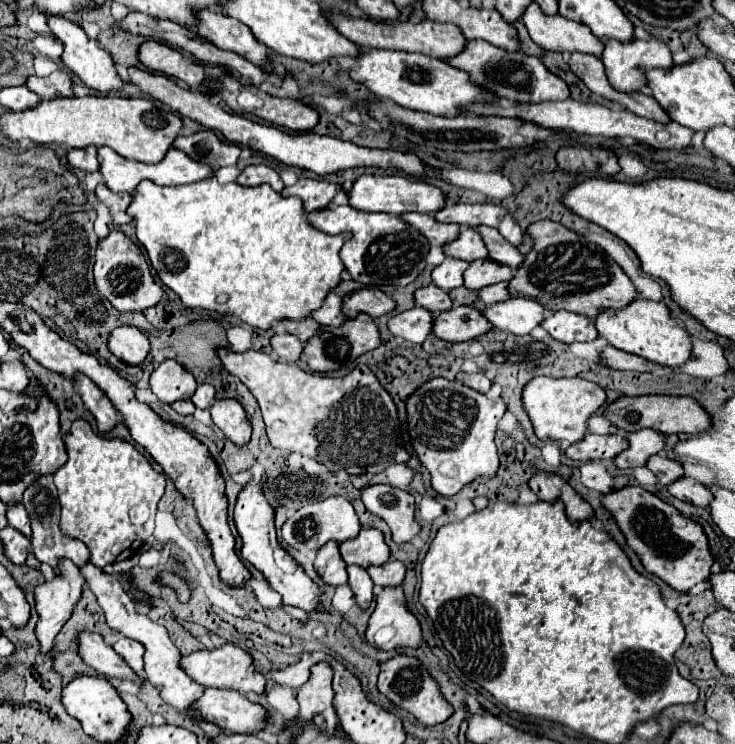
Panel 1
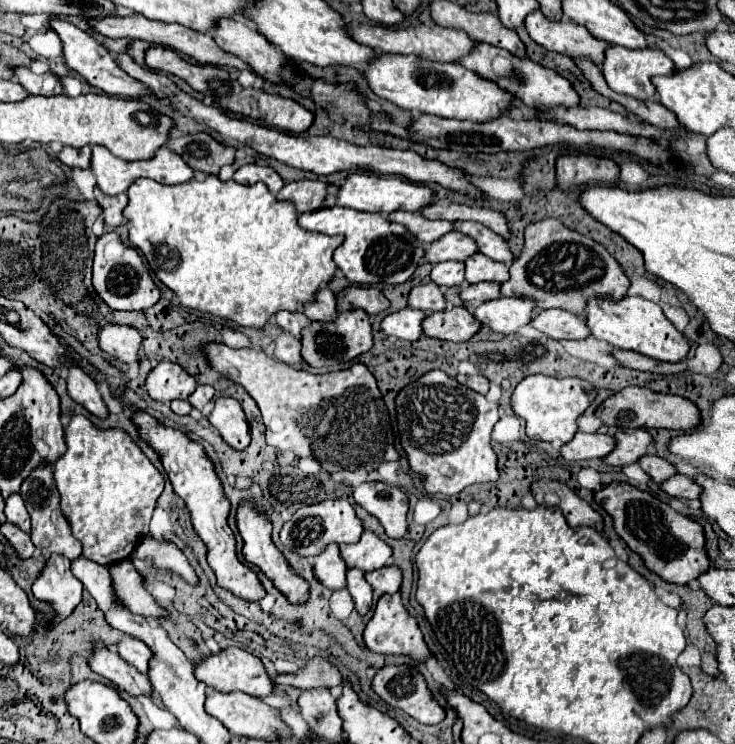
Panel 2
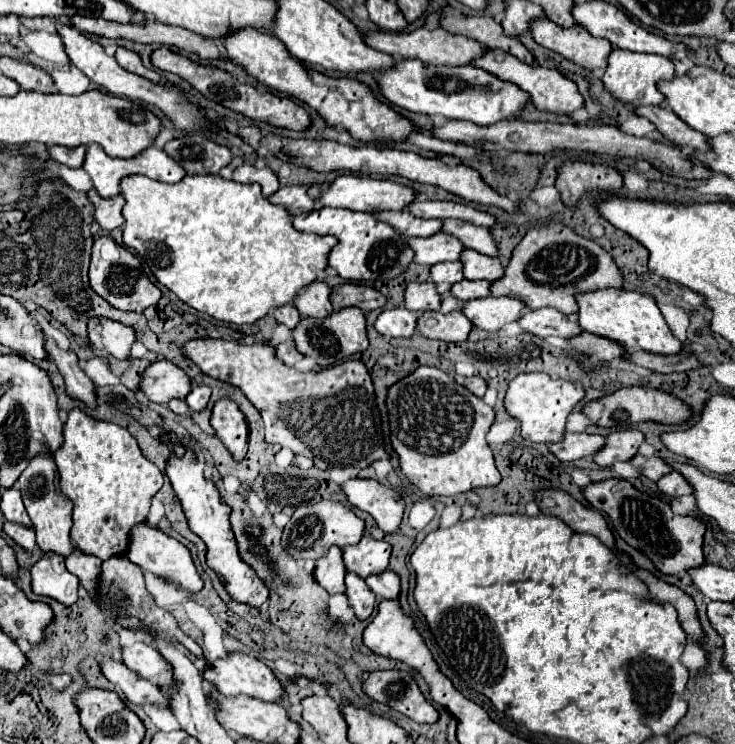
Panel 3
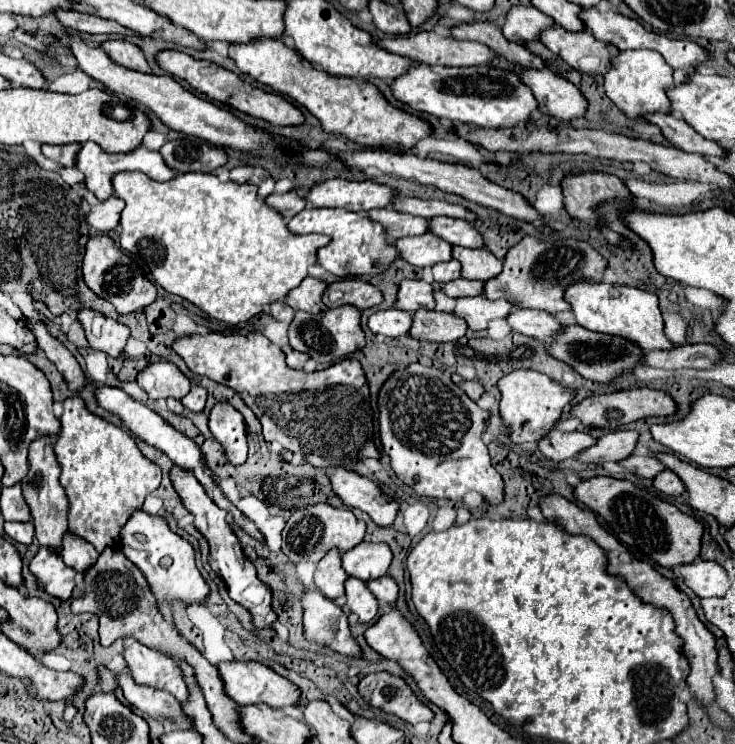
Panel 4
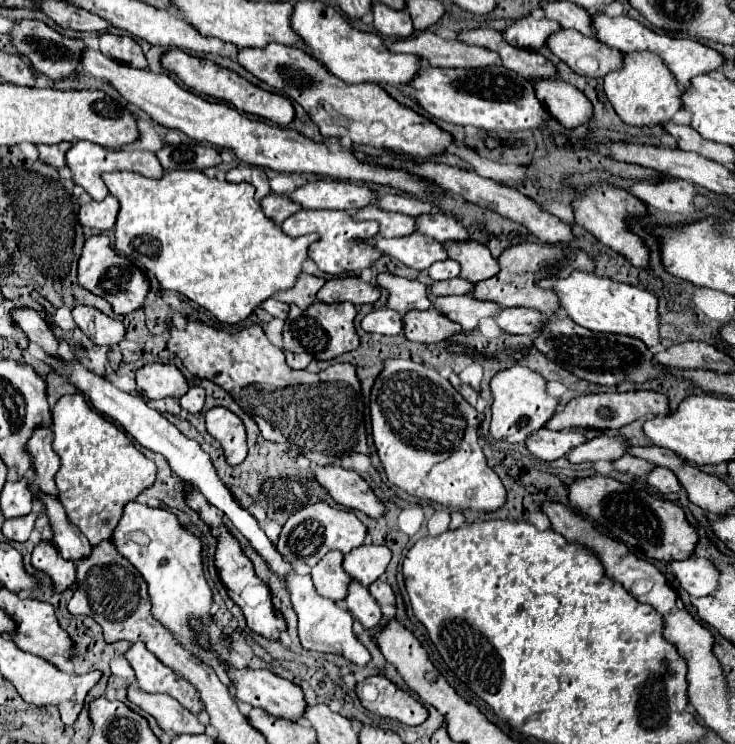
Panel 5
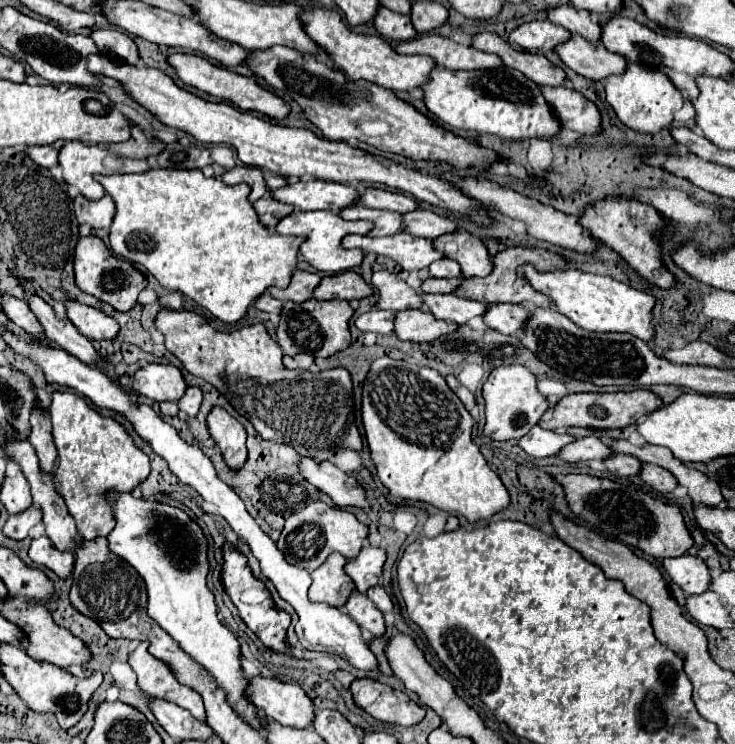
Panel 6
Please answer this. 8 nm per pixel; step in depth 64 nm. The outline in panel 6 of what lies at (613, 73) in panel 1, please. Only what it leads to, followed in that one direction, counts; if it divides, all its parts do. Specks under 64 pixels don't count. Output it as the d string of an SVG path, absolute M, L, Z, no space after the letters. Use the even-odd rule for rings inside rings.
M630 62L622 74L606 78L606 100L614 108L620 122L636 132L656 134L662 128L668 128L674 118L674 110L680 110L684 98L680 90L662 74L660 70L650 70L650 66L642 66L640 62Z

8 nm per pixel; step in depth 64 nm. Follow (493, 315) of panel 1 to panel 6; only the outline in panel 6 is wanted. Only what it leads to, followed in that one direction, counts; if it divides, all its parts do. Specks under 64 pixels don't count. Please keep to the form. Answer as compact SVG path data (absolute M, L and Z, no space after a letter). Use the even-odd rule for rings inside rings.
M422 294L424 308L430 310L436 318L456 324L468 324L470 318L482 316L488 310L486 302L466 300L454 294Z

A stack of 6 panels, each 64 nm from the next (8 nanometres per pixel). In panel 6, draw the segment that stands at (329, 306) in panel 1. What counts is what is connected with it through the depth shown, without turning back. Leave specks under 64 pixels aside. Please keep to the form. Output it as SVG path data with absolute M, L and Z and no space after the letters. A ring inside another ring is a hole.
M296 270L292 280L290 280L290 286L280 290L280 288L270 288L268 294L286 302L286 300L292 300L292 302L306 302L312 298L314 294L314 288L318 286L318 282L322 280L320 274L312 274L312 272L304 272L304 270Z

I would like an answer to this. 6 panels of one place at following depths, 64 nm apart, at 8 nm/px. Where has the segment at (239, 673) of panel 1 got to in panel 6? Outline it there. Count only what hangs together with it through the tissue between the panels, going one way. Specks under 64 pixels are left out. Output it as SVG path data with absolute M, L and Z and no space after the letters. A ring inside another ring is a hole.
M248 678L246 698L268 718L284 726L306 728L314 718L314 704L298 684L286 684L278 678Z

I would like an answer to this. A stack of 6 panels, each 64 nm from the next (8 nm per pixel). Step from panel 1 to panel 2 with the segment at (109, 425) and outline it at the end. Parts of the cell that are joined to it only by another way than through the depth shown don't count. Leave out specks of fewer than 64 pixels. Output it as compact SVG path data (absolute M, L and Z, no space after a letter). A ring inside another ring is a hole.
M76 364L74 366L66 366L68 368L68 394L80 402L90 414L98 416L100 420L108 418L108 408L102 400L102 394L98 392L98 386L96 382L82 370L78 368Z

